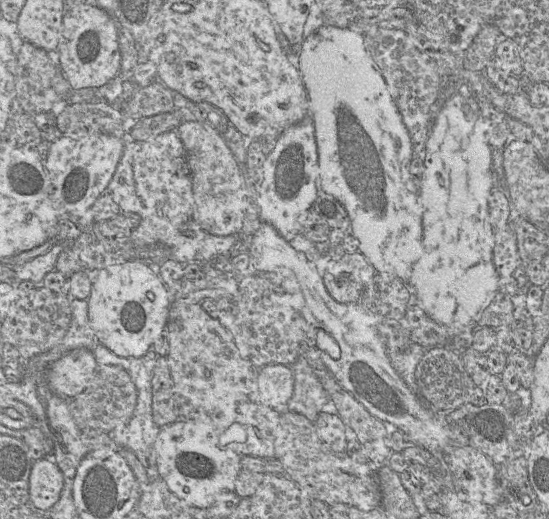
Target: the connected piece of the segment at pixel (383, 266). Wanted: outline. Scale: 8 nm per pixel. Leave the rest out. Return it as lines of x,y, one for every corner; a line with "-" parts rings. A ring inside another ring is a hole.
324,24
303,40
299,55
299,73
307,92
308,115
314,127
318,153
317,191
322,189
327,194
334,196
345,207
351,221
351,233
359,242
359,252
365,256
376,271
394,275
409,285
413,265
423,253
423,210
419,190
415,188
409,172
410,162
415,155
409,131
429,122
429,112
439,93
440,76
437,72
437,64
433,58
417,47
414,38
404,30
385,28
375,24
362,34
351,29

